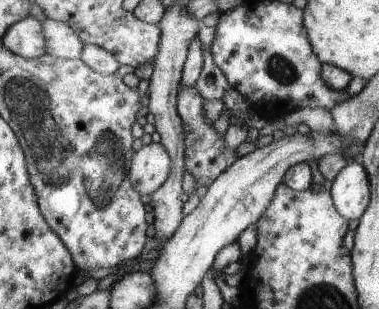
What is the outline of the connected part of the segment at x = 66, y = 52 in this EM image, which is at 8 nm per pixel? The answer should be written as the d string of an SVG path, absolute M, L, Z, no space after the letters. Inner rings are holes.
M47 18L43 23L46 53L57 59L82 59L86 48L79 34L65 22Z

